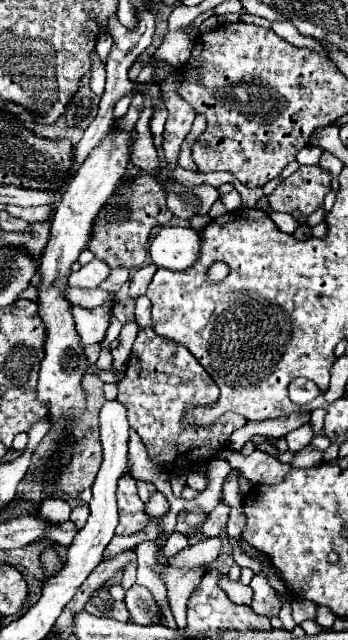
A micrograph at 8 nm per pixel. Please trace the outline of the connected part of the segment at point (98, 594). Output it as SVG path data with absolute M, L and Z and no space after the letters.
M102 586L98 588L90 598L88 602L84 604L84 610L94 614L94 616L102 616L102 618L114 618L114 620L120 620L120 622L128 622L128 608L124 606L124 602L118 602L110 596L108 592L108 586Z

